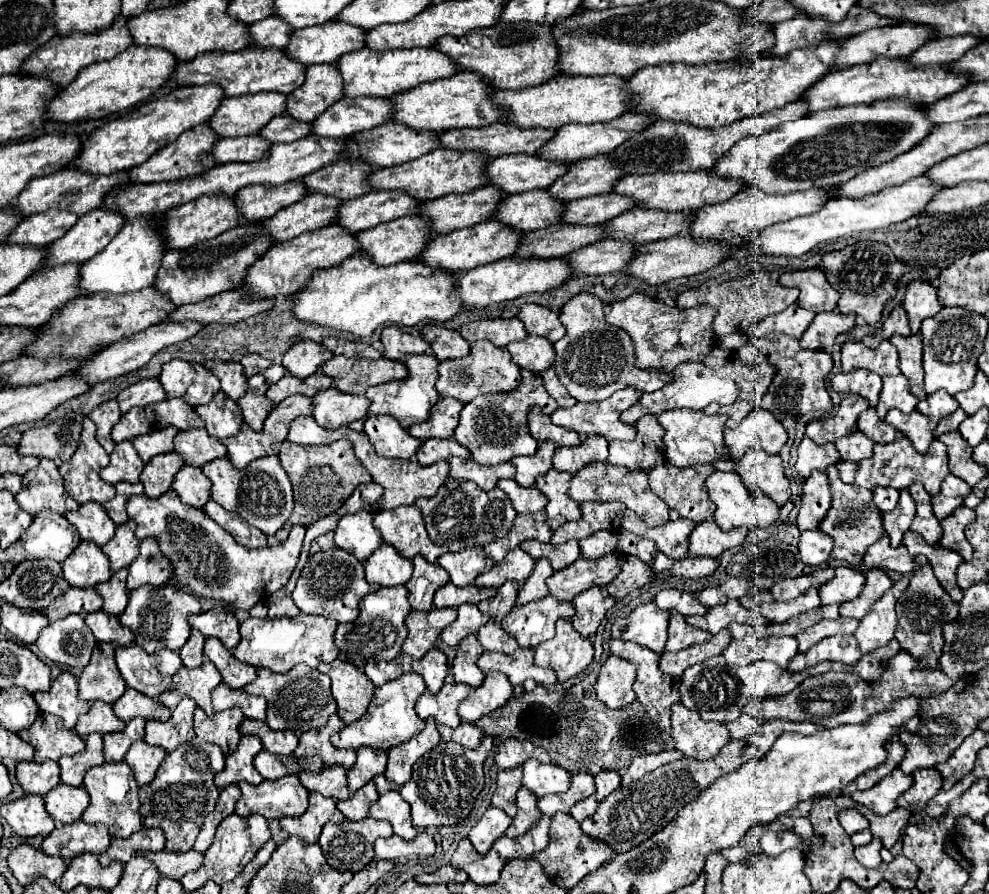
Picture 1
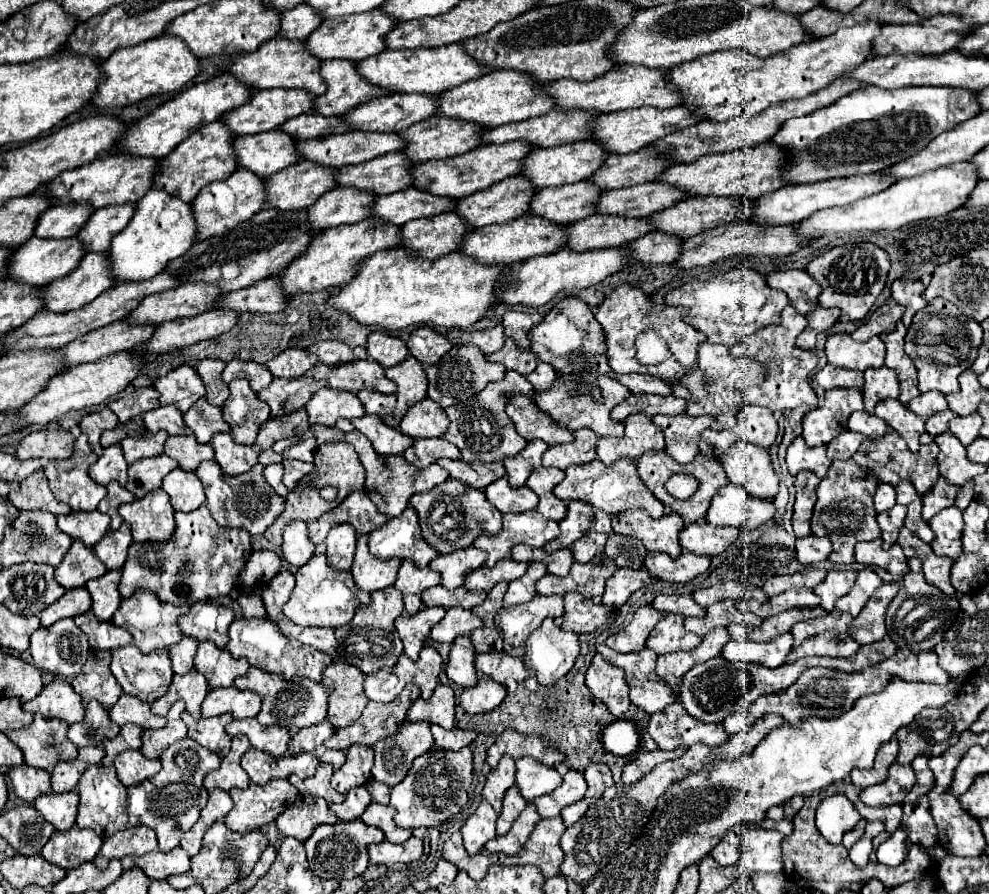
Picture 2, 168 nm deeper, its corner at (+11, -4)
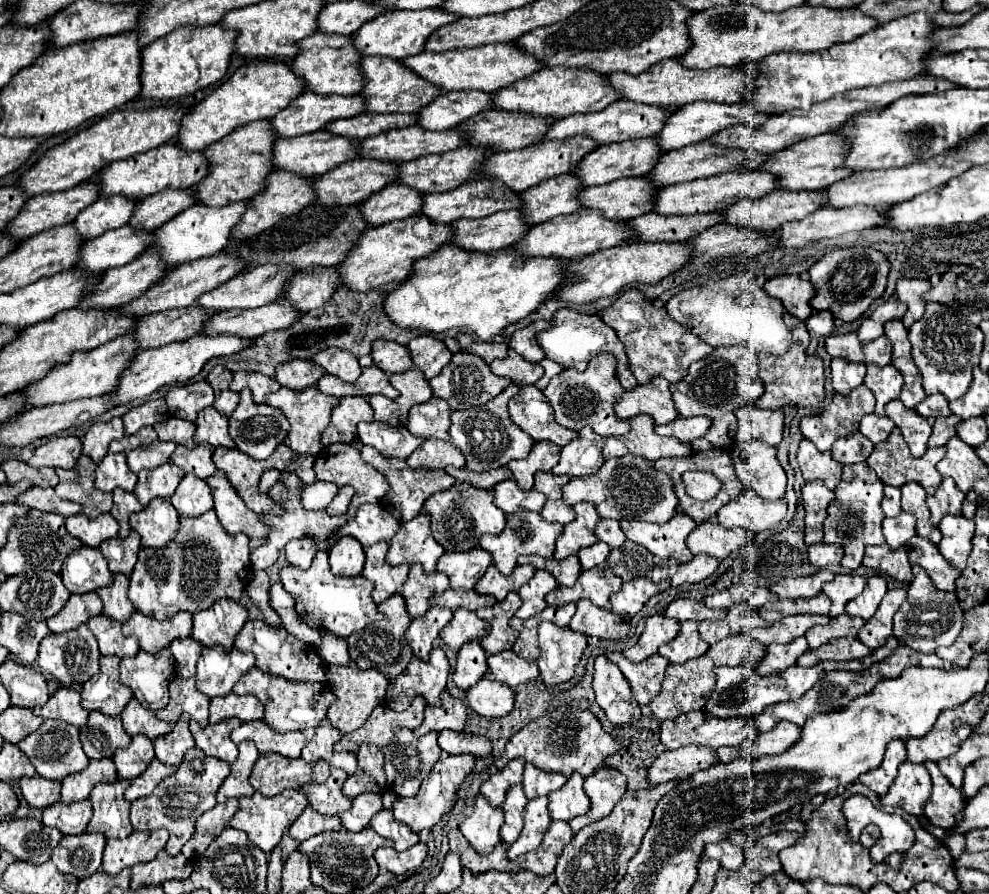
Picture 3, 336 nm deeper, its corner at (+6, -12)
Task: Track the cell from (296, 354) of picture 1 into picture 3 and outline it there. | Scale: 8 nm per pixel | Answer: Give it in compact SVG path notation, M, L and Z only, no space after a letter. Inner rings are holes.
M292 359L292 361L278 365L276 375L278 375L276 381L280 385L294 389L294 391L300 391L300 389L314 385L324 375L324 369L308 359Z

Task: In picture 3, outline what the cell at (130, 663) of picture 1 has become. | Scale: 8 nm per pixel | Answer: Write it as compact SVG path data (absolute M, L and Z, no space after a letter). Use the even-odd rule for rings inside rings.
M170 649L156 655L140 651L134 657L120 661L120 681L132 689L134 699L150 711L160 711L168 705L168 685L174 679L174 663Z

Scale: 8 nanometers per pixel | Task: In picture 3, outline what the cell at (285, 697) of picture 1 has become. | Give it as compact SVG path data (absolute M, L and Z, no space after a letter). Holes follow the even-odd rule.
M252 667L234 687L234 693L252 693L256 695L266 713L264 713L264 721L266 725L270 725L270 729L278 731L278 733L288 733L288 731L306 731L312 727L320 727L326 719L326 711L330 707L330 703L334 701L334 693L330 691L330 687L326 683L292 683L292 681L282 681L282 677L278 675L268 675L262 673L260 669Z

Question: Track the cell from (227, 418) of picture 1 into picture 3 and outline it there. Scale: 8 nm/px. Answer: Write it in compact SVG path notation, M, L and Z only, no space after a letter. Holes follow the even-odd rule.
M214 407L202 409L196 419L196 443L208 443L212 447L236 447L234 439L228 433L228 417L220 415Z

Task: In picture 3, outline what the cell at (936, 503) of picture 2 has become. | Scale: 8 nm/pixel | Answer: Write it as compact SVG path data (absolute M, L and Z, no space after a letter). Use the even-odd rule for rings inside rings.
M944 477L938 491L926 499L932 513L932 525L936 527L944 515L960 515L962 501L964 493L950 481L950 477Z

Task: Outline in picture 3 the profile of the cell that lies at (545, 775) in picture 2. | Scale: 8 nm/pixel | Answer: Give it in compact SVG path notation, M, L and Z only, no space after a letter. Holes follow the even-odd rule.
M526 763L524 767L524 793L528 799L536 799L540 795L548 795L550 791L560 789L566 783L566 775L560 773L546 773L542 769L536 769L534 765Z

